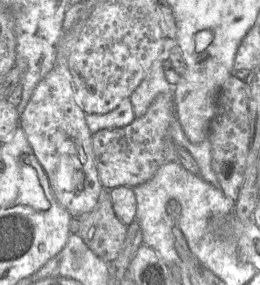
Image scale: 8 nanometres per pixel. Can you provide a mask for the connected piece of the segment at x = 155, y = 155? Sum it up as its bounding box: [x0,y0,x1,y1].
[92,93,176,190]

